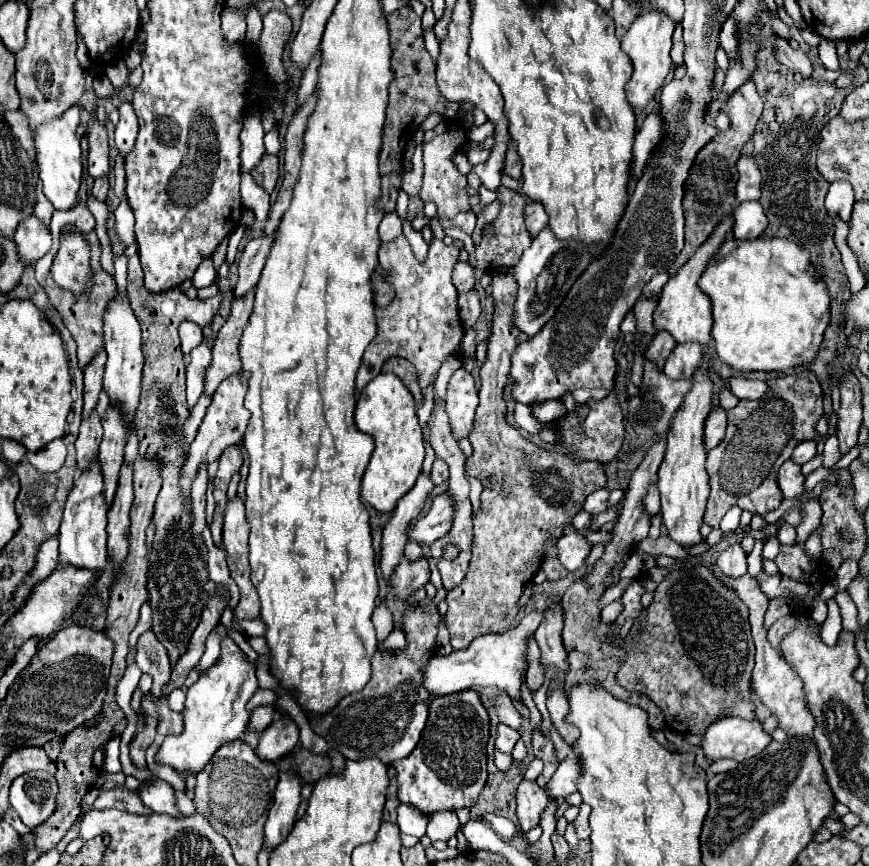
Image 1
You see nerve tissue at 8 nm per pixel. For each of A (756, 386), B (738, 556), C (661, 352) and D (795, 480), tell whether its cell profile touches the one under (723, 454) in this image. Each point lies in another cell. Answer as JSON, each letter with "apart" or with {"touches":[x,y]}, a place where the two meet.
{"A":{"touches":[759,398]},"B":"apart","C":"apart","D":{"touches":[777,480]}}

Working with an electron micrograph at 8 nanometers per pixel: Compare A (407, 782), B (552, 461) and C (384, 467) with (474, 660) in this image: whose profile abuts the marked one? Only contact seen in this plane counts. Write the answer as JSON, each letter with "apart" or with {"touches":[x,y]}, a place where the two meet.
{"A":{"touches":[452,693]},"B":{"touches":[484,635]},"C":"apart"}

